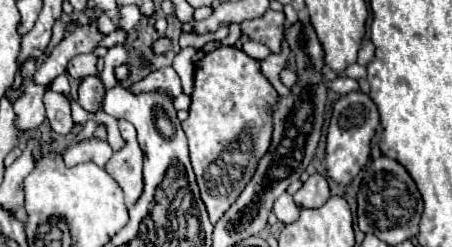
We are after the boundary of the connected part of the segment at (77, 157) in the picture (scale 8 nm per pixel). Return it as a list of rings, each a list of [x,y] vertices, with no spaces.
[[[86,139],[76,143],[74,147],[68,147],[64,153],[64,163],[66,167],[74,167],[78,163],[86,163],[86,161],[94,161],[98,167],[104,167],[106,161],[112,157],[112,149],[106,141],[98,141],[98,139]]]

